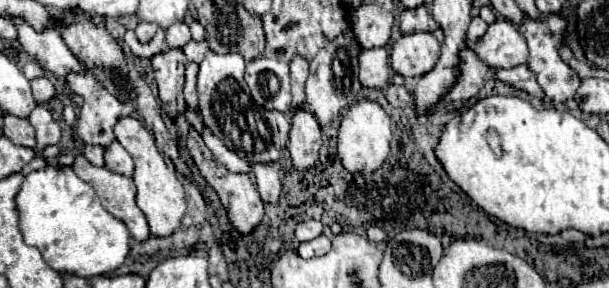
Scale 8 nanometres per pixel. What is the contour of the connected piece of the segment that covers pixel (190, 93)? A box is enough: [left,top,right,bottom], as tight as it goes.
[184,64,198,112]

